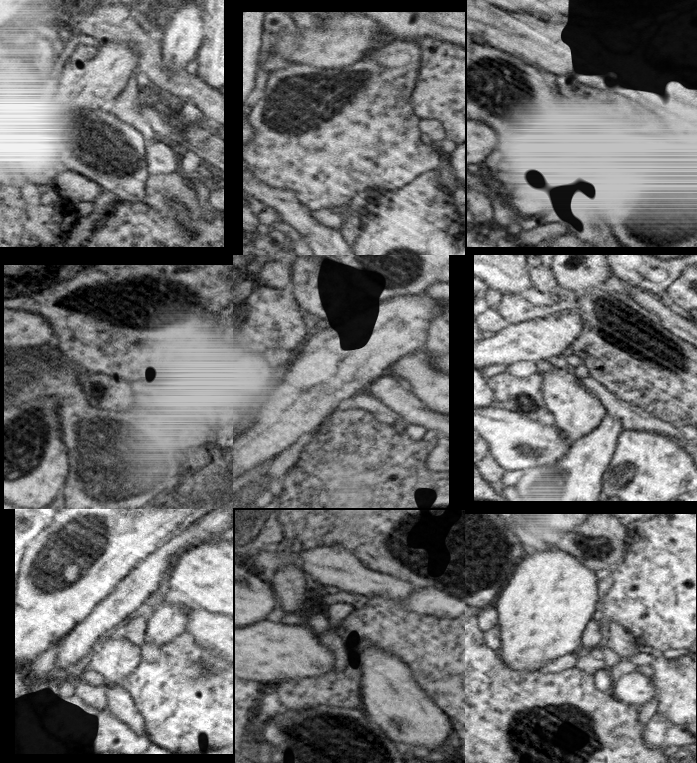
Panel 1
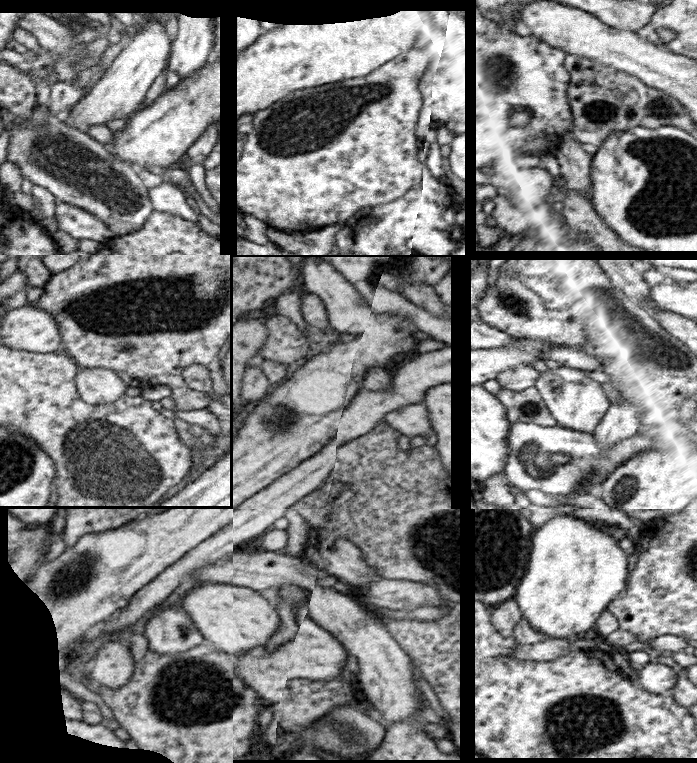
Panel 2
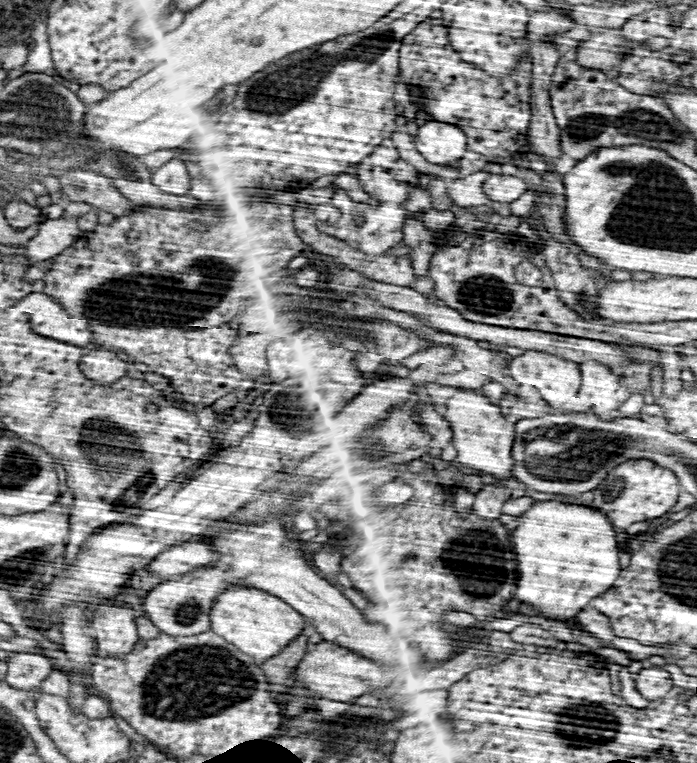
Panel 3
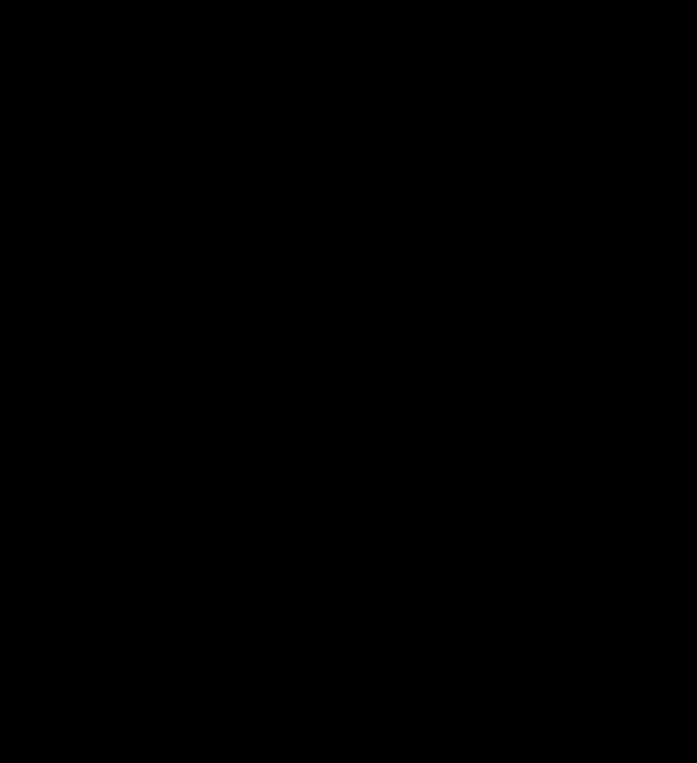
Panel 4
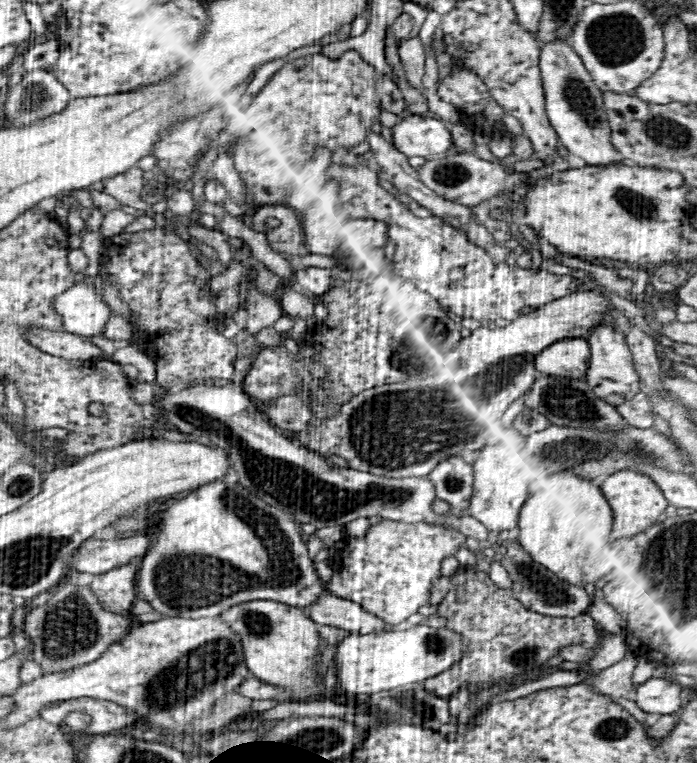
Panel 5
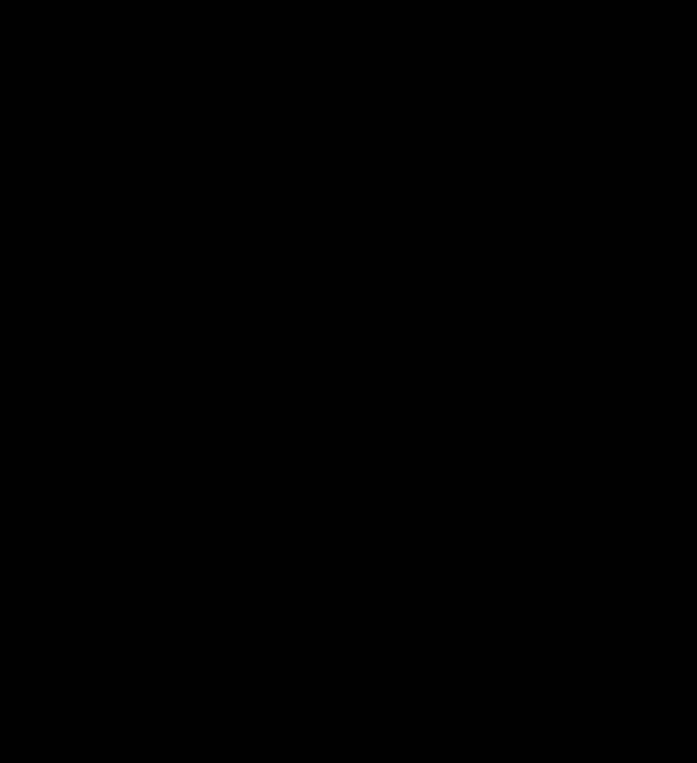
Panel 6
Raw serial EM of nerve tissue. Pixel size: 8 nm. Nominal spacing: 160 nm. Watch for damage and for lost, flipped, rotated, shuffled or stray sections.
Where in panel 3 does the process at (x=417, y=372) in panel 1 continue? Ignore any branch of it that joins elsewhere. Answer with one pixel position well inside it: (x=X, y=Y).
(x=483, y=439)

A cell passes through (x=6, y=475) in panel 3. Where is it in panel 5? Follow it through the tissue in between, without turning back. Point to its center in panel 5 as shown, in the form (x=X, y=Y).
(x=16, y=488)

